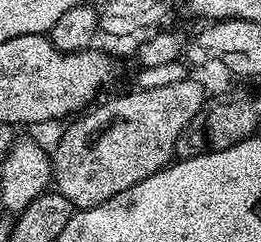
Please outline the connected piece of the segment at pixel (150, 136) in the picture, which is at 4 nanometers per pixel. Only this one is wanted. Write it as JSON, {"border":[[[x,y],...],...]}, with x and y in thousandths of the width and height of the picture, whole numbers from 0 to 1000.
{"border":[[[716,314],[670,347],[625,347],[625,364],[510,364],[498,368],[498,388],[418,405],[391,438],[360,434],[307,479],[284,483],[261,508],[268,521],[238,545],[218,607],[195,620],[199,748],[211,756],[215,798],[238,802],[299,872],[330,868],[425,826],[425,810],[456,810],[456,793],[487,793],[487,777],[628,698],[667,640],[663,612],[686,545],[701,545],[701,529],[716,529],[716,512],[732,512],[732,496],[747,496],[770,467],[770,450],[755,442],[755,372],[770,355],[759,326]]]}

